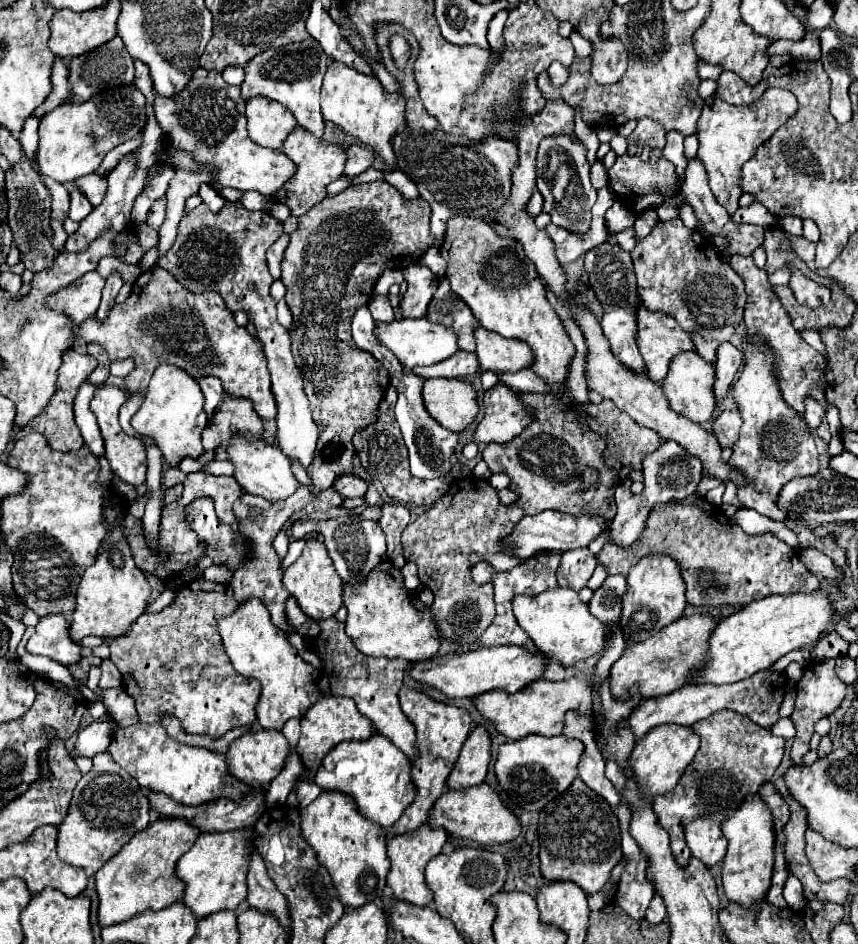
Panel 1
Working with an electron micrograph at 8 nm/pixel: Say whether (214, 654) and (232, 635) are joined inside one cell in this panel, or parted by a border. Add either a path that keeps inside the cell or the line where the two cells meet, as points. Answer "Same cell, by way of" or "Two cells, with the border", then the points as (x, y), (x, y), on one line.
Two cells, with the border (240, 602), (239, 607), (231, 615), (220, 618), (217, 621), (217, 629), (234, 670), (244, 678), (256, 679), (261, 685)

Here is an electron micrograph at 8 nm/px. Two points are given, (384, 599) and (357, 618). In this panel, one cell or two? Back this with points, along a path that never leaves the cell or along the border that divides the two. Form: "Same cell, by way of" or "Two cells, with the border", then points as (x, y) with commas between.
Same cell, by way of (362, 626), (354, 622)

